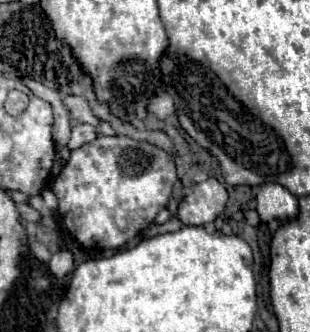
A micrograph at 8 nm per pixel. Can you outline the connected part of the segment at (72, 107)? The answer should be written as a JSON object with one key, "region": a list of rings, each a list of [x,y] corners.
{"region":[[[70,95],[70,97],[64,99],[64,105],[66,105],[68,111],[72,113],[72,117],[78,119],[80,123],[88,123],[88,125],[94,125],[94,127],[100,125],[100,119],[92,113],[90,105],[86,103],[86,99],[76,97],[76,95]]]}

